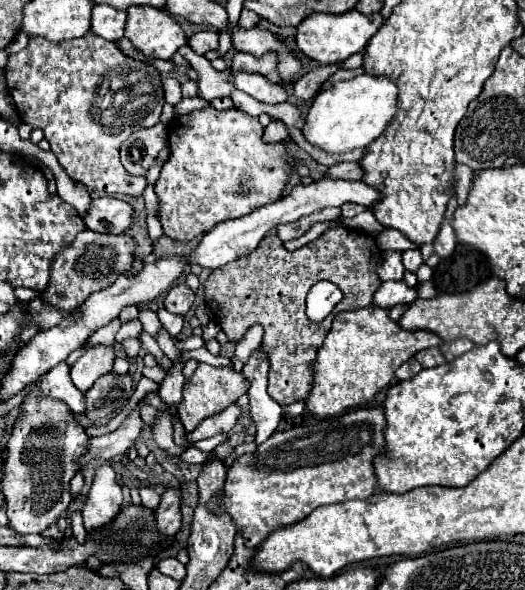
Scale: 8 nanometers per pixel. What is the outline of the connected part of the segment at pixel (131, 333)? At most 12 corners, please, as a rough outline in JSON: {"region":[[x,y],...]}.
{"region":[[138,318],[122,324],[115,342],[137,338],[142,328]]}

